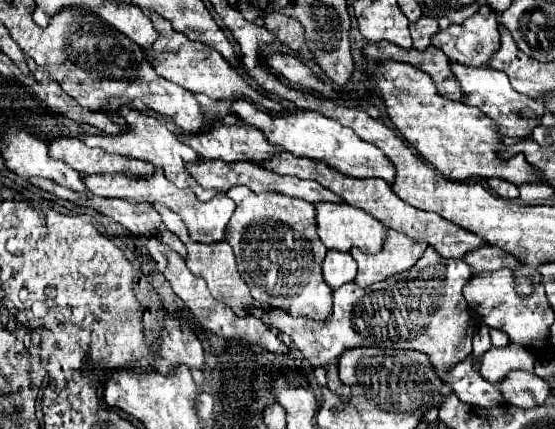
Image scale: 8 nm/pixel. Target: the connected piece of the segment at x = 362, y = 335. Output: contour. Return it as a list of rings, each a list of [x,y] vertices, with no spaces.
[[[427,247],[425,255],[417,261],[415,269],[409,269],[407,273],[403,273],[403,277],[419,277],[419,293],[409,293],[409,289],[405,287],[407,279],[401,279],[401,281],[387,279],[383,283],[375,283],[375,285],[365,287],[365,289],[357,287],[351,281],[333,293],[333,313],[331,313],[331,319],[327,323],[299,317],[299,319],[291,319],[291,323],[287,323],[287,329],[283,327],[283,331],[289,333],[289,337],[295,341],[295,347],[303,353],[303,357],[311,365],[323,367],[327,371],[329,389],[335,391],[343,401],[347,401],[351,397],[351,393],[347,389],[339,389],[345,385],[339,381],[337,361],[347,349],[357,349],[357,347],[415,349],[415,351],[427,353],[431,357],[433,365],[441,371],[451,371],[459,361],[463,361],[471,353],[471,339],[479,331],[479,325],[481,325],[481,317],[473,309],[469,309],[469,305],[463,297],[463,287],[473,277],[471,267],[463,259],[449,261],[449,259],[441,257],[433,247]]]

